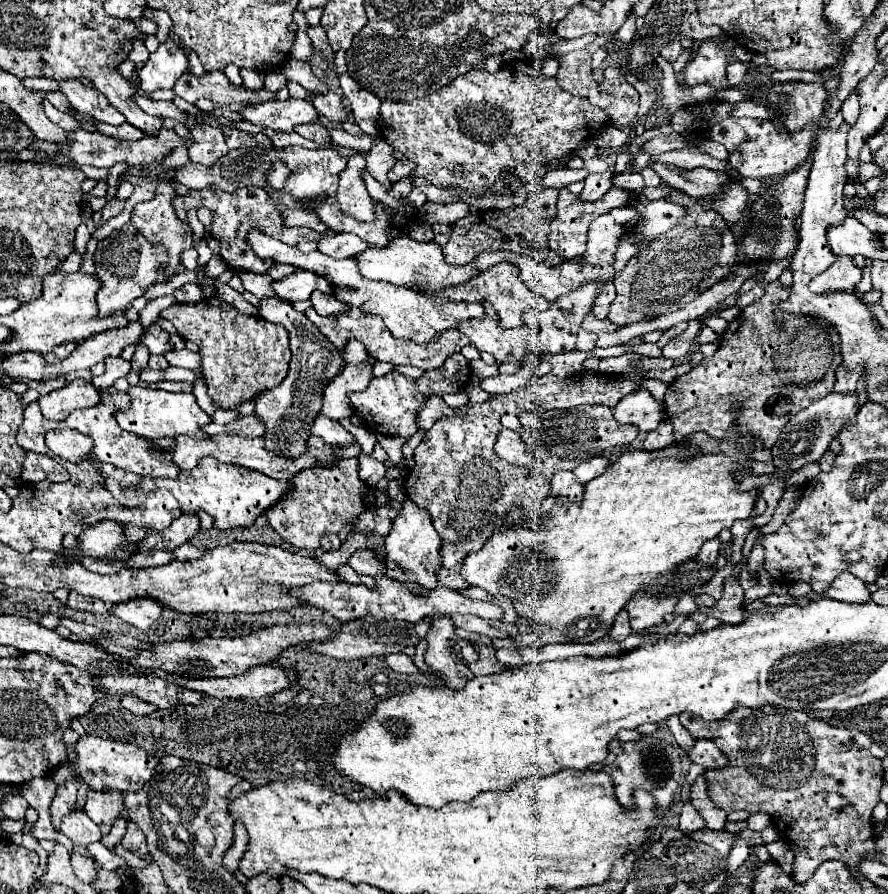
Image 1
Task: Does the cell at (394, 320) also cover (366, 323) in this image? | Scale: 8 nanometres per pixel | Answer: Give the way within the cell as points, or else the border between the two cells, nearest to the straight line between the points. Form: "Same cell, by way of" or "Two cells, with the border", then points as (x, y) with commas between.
Two cells, with the border (348, 305), (357, 306), (357, 308), (374, 315), (378, 314), (383, 318), (385, 326), (387, 326), (396, 339), (412, 340), (426, 345)

